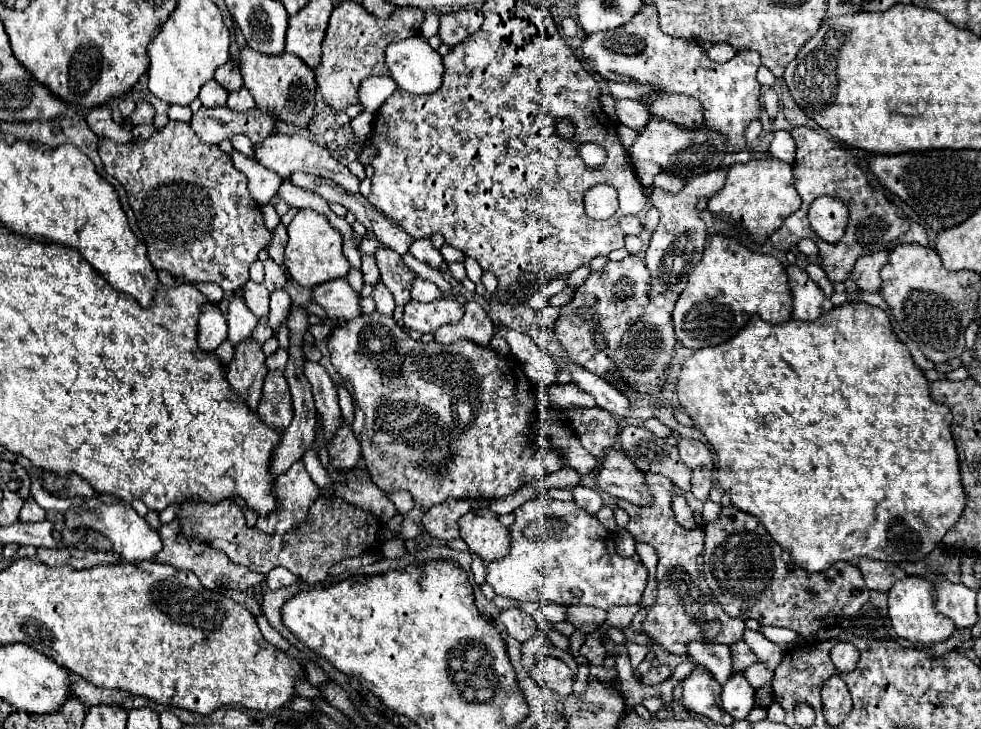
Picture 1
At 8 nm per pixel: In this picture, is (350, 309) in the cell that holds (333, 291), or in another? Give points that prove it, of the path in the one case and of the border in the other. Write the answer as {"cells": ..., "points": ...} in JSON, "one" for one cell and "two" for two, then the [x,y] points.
{"cells":"one","points":[[350,304]]}

